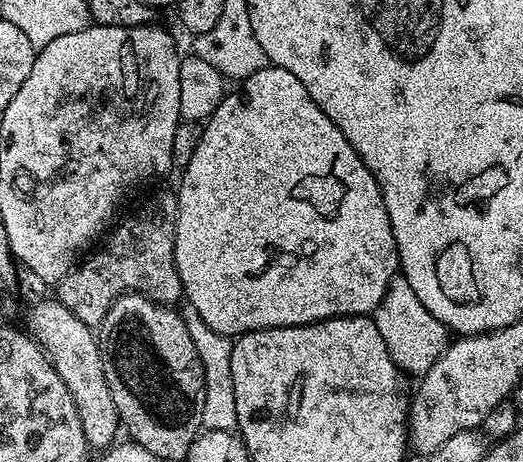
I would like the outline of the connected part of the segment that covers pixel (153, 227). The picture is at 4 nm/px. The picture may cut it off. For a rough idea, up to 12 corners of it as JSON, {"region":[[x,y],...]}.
{"region":[[176,192],[151,194],[55,286],[100,327],[113,301],[183,297]]}

